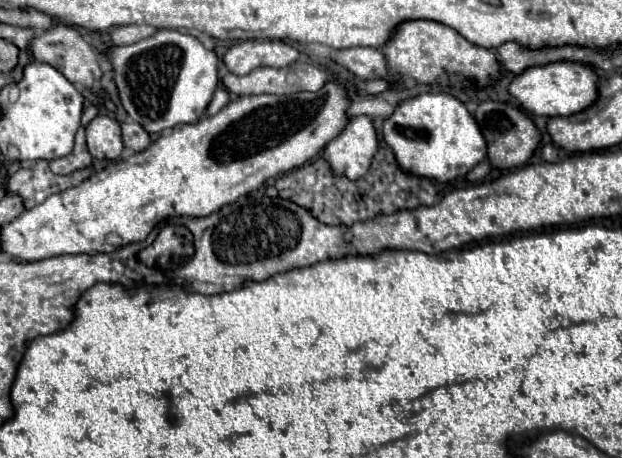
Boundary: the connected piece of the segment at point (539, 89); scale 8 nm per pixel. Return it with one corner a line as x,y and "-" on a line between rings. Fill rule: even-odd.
554,61
524,69
518,77
514,77
508,89
518,99
518,103
534,115
544,115
544,117
574,115
588,109
598,99
598,77
584,63

